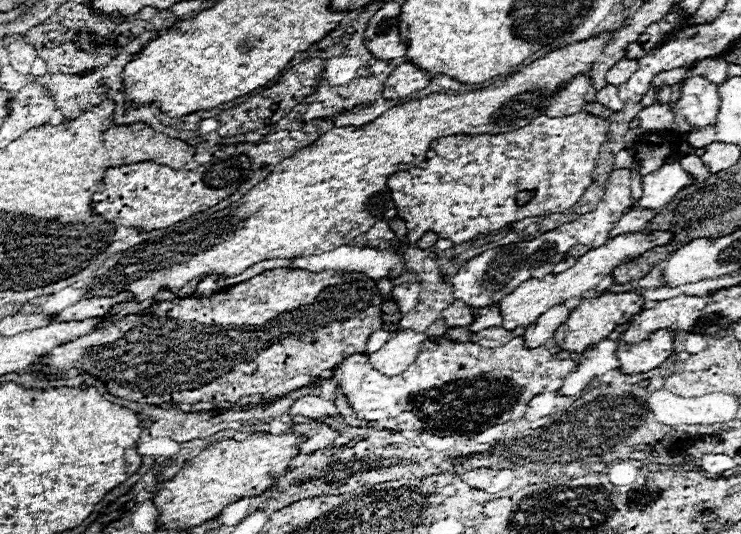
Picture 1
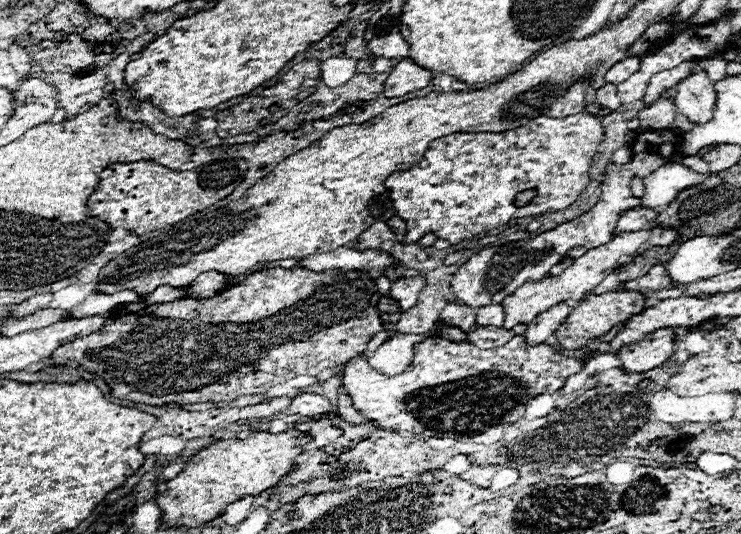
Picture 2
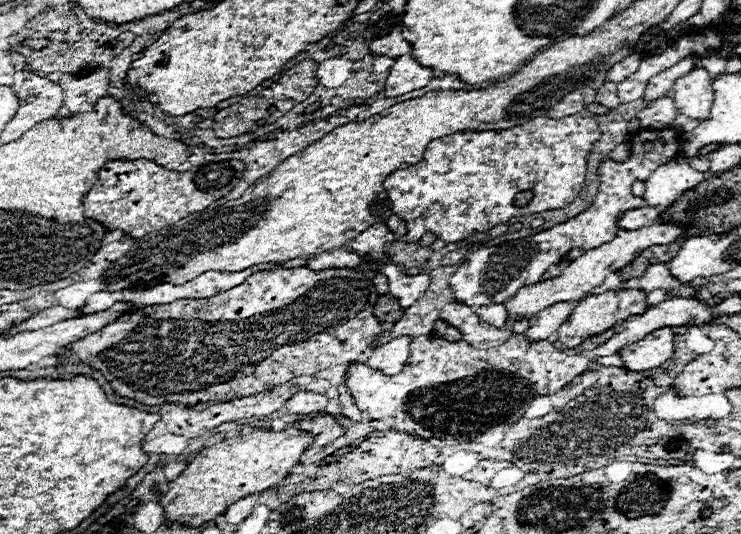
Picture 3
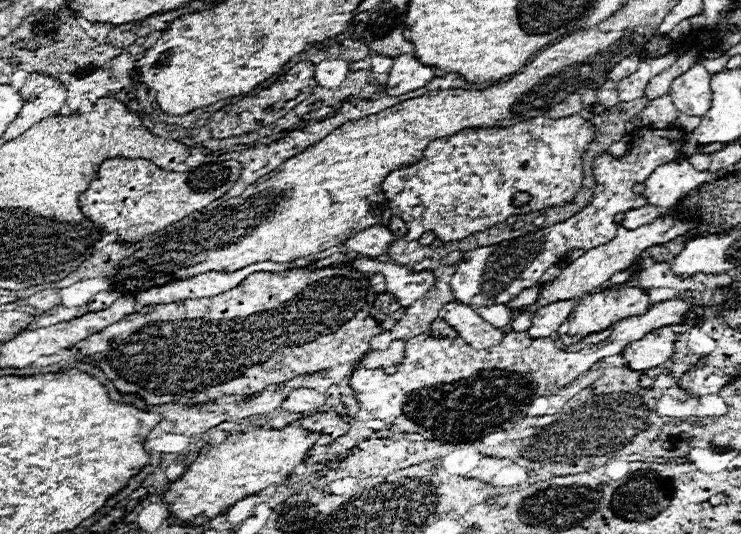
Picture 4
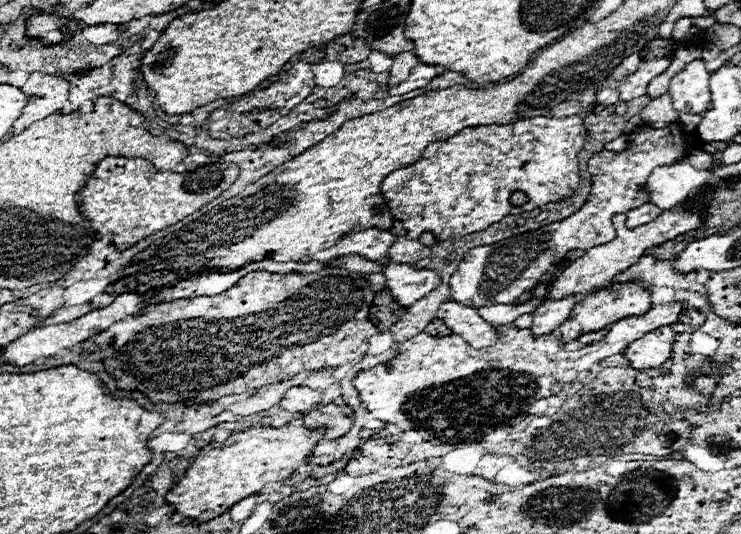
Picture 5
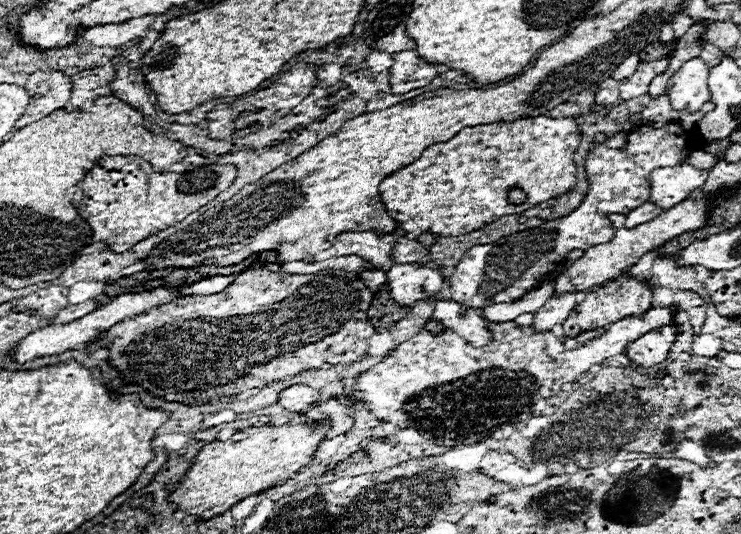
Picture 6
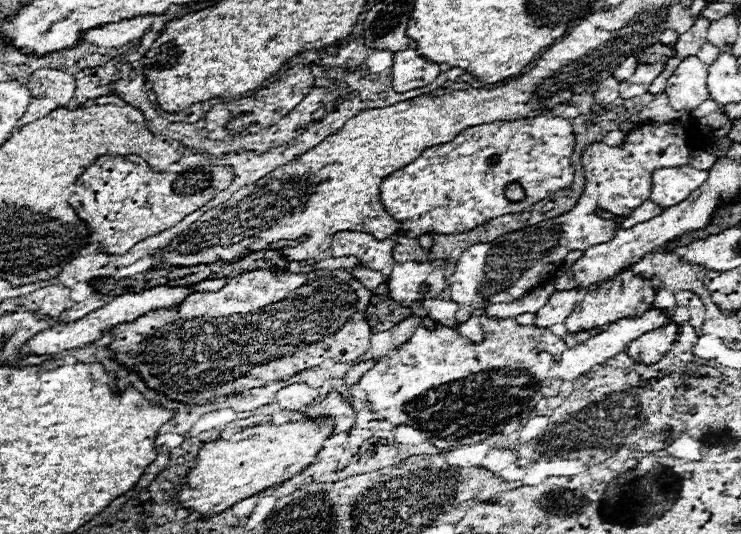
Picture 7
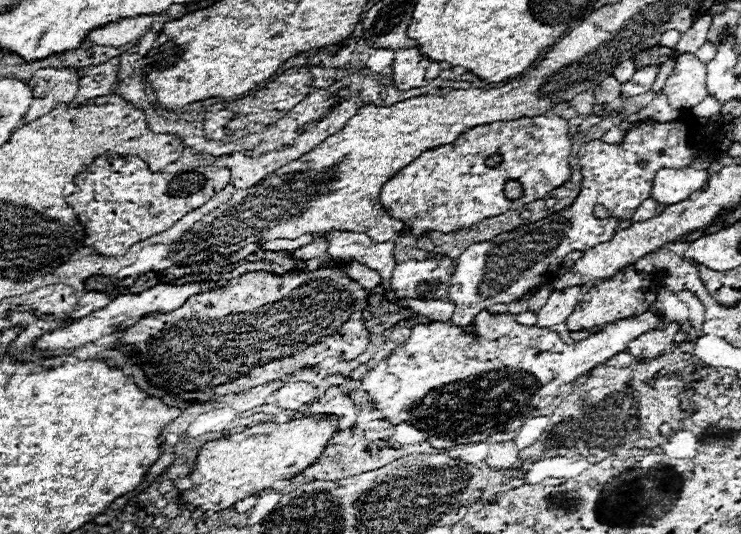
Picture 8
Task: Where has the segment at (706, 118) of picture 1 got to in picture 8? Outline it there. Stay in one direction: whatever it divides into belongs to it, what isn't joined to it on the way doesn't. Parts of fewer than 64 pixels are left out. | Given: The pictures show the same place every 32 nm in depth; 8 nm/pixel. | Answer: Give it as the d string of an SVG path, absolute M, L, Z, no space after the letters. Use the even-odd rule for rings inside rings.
M674 54L676 66L666 80L664 94L676 110L692 110L706 96L706 64L702 64L694 54Z

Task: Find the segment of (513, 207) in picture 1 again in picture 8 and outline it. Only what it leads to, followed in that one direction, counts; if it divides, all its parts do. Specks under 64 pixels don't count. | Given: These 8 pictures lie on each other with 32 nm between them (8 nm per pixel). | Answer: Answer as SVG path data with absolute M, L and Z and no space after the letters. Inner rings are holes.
M534 116L534 118L520 118L512 122L494 122L470 128L464 132L464 136L458 136L452 144L430 148L420 158L410 162L406 168L402 168L400 174L396 174L392 180L388 180L380 192L380 200L390 216L404 222L404 228L410 230L410 236L418 238L430 230L438 232L454 232L472 228L472 224L500 216L508 210L520 210L526 204L544 198L548 192L560 188L566 184L572 176L572 168L568 164L568 156L572 150L572 138L570 138L570 126L564 118L558 116ZM492 154L500 154L502 162L496 168L486 166L486 158ZM508 180L518 180L524 188L524 196L520 200L508 200L504 196L504 184Z

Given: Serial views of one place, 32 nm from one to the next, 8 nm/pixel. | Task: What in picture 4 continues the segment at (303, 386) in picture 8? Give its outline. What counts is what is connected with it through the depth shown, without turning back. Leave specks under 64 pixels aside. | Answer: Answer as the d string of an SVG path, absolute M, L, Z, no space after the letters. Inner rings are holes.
M298 388L292 390L290 396L282 402L282 410L290 414L312 414L318 412L324 406L326 398L310 388Z

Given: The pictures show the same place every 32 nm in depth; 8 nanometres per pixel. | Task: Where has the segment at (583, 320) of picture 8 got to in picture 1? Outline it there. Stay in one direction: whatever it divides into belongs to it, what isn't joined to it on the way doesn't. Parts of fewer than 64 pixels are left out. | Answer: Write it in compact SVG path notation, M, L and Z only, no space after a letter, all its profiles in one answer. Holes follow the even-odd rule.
M634 292L602 294L602 296L594 296L594 298L584 298L582 304L570 312L568 320L554 332L556 346L566 352L582 354L590 344L598 344L604 338L608 338L616 326L630 322L632 316L642 310L642 302L644 302L642 296L638 296Z

